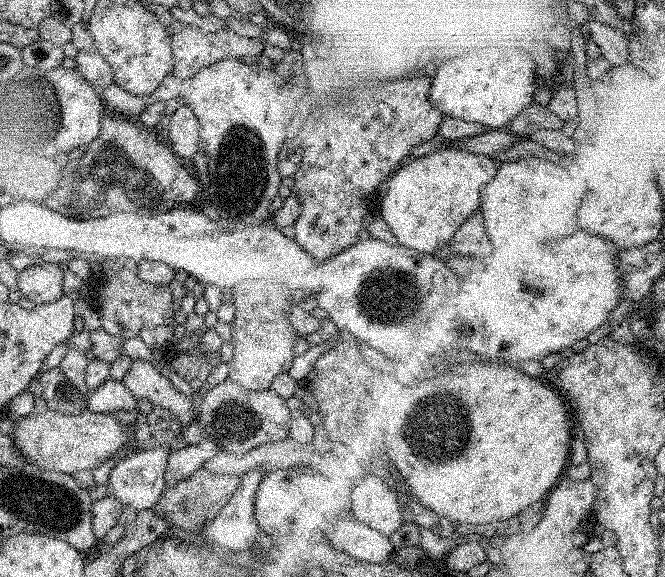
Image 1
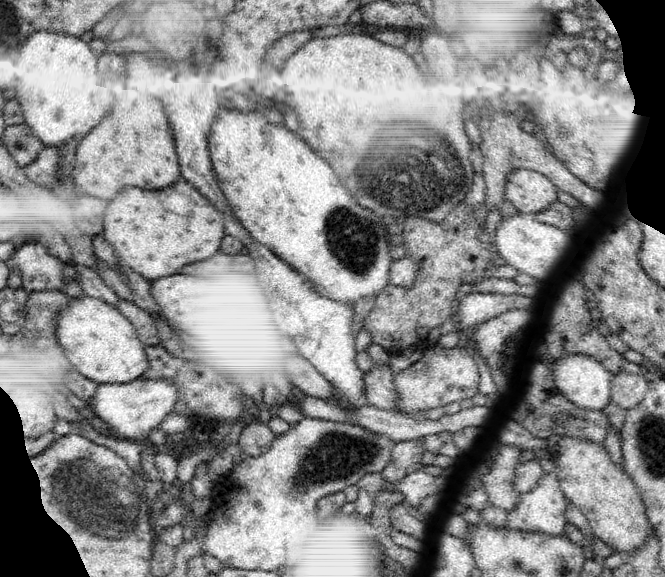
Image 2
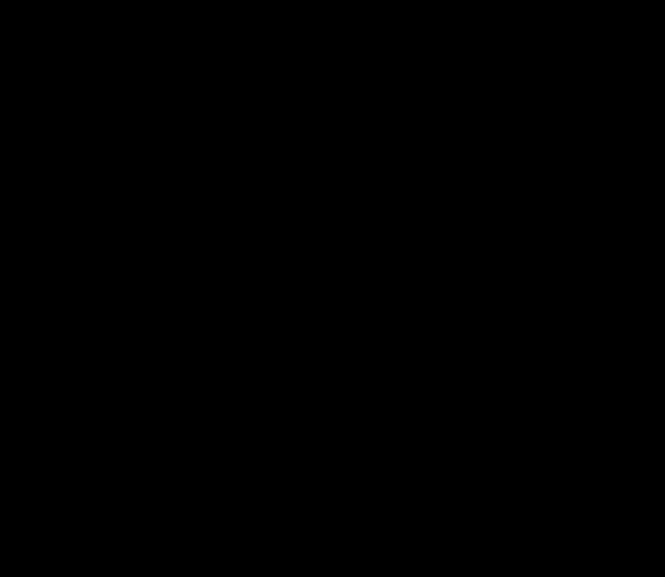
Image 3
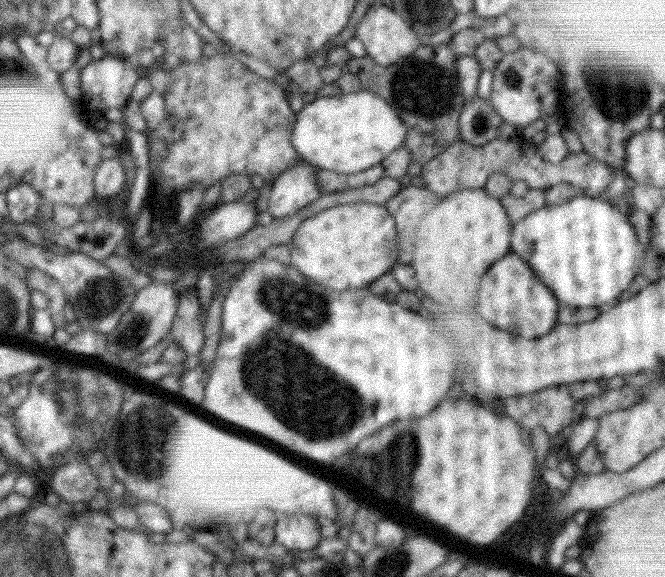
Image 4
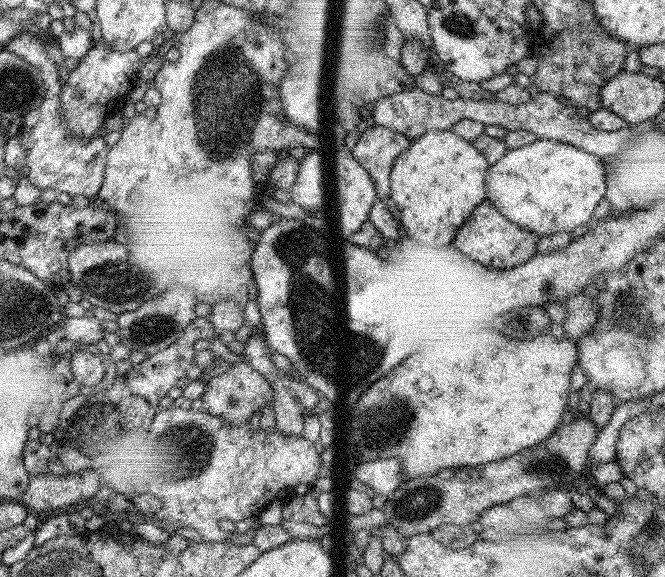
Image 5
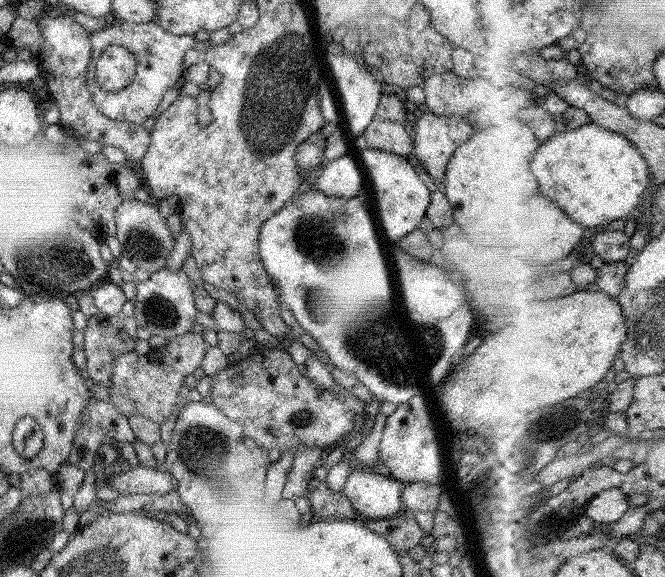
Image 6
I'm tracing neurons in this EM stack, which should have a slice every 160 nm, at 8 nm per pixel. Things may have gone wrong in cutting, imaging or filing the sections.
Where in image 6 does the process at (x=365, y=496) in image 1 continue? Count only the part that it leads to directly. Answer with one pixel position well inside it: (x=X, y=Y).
(x=376, y=496)

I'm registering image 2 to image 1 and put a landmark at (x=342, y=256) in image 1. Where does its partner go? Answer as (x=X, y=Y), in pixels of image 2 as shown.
(x=304, y=343)

